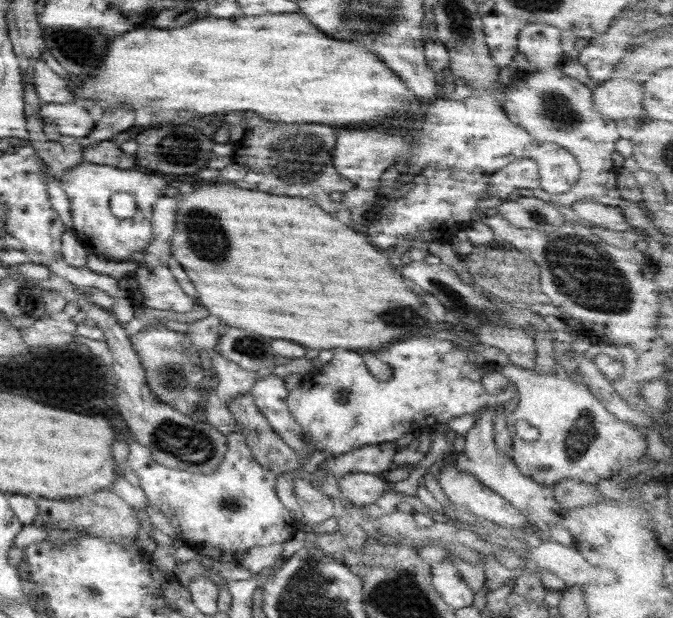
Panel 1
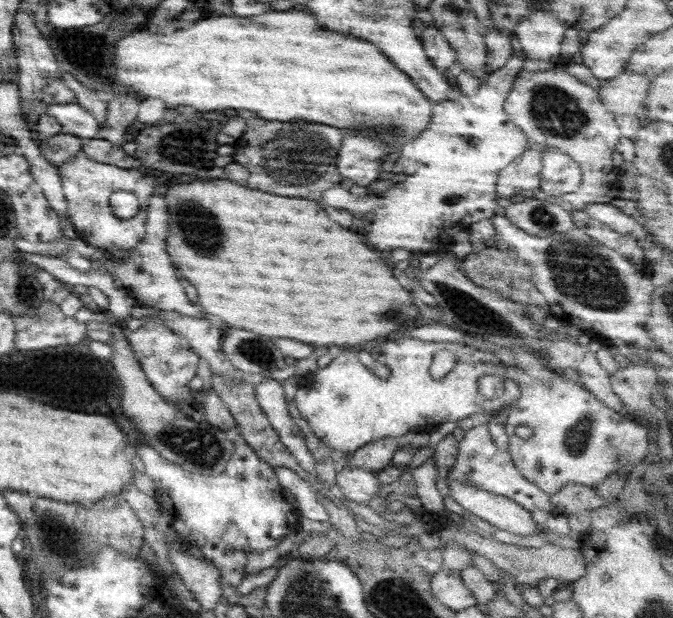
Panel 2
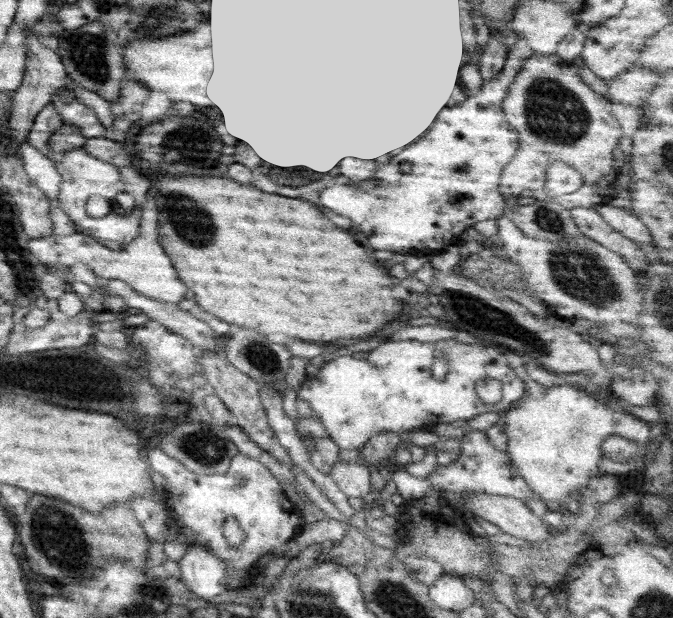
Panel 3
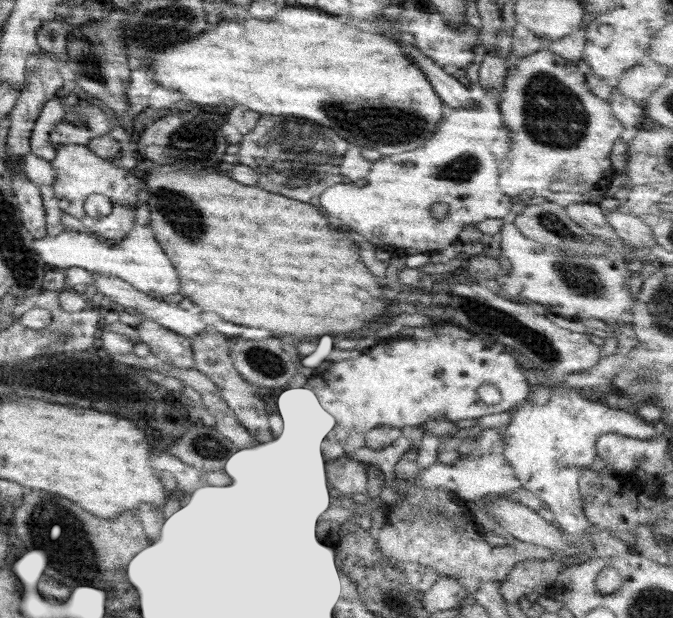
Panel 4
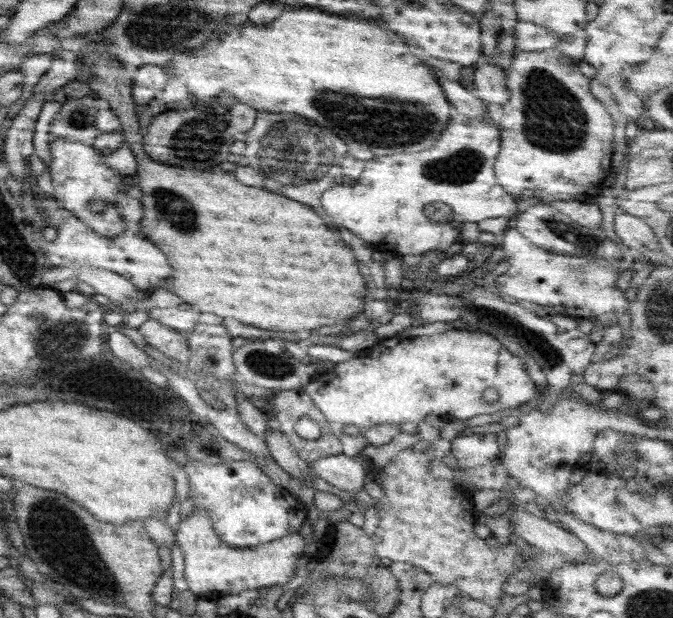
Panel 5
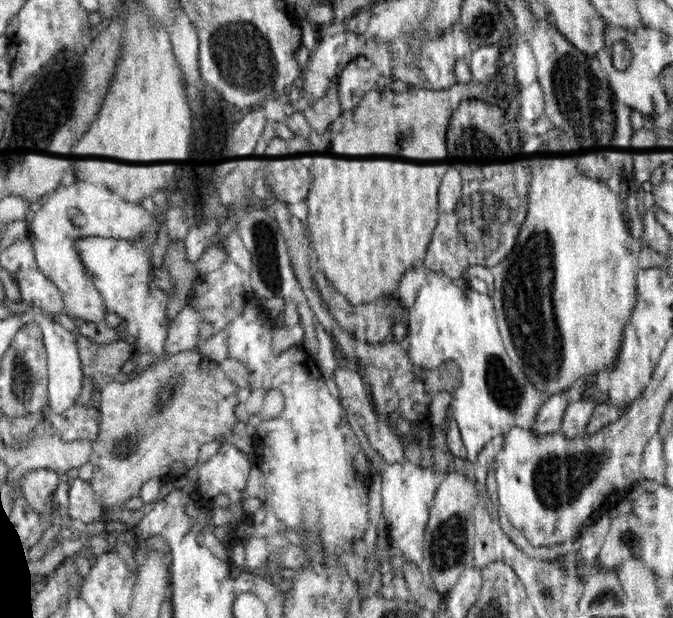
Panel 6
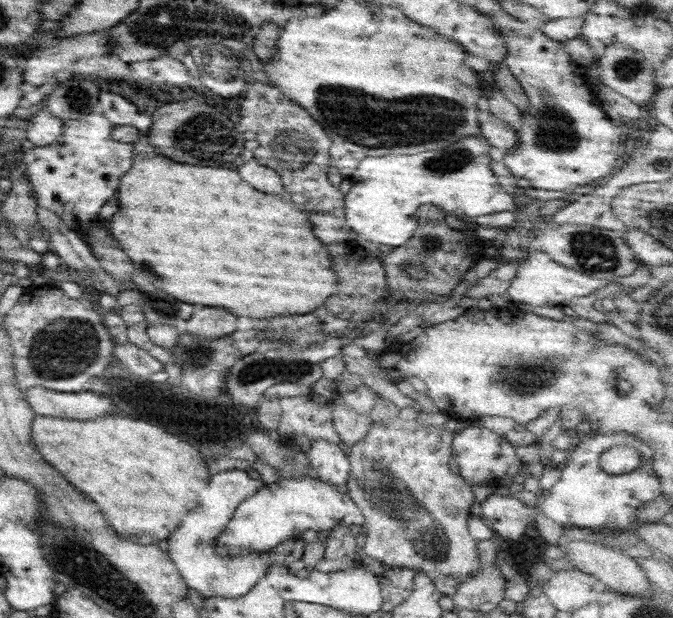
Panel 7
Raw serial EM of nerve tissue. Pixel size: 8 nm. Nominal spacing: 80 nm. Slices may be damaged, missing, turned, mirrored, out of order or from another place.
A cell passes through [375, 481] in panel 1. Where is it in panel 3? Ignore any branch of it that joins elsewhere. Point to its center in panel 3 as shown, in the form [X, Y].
[353, 479]

